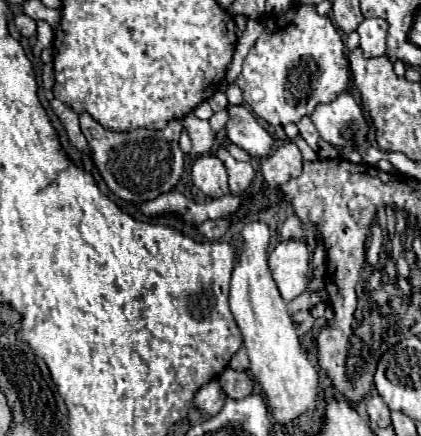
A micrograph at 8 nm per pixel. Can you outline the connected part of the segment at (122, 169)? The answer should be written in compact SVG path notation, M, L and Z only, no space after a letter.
M81 114L81 132L85 134L89 146L93 148L93 160L97 170L101 172L109 190L127 200L127 202L145 202L153 200L165 192L171 192L183 174L183 158L185 154L179 148L181 122L171 120L167 128L159 132L151 130L135 130L135 132L111 132L91 120L91 116Z

